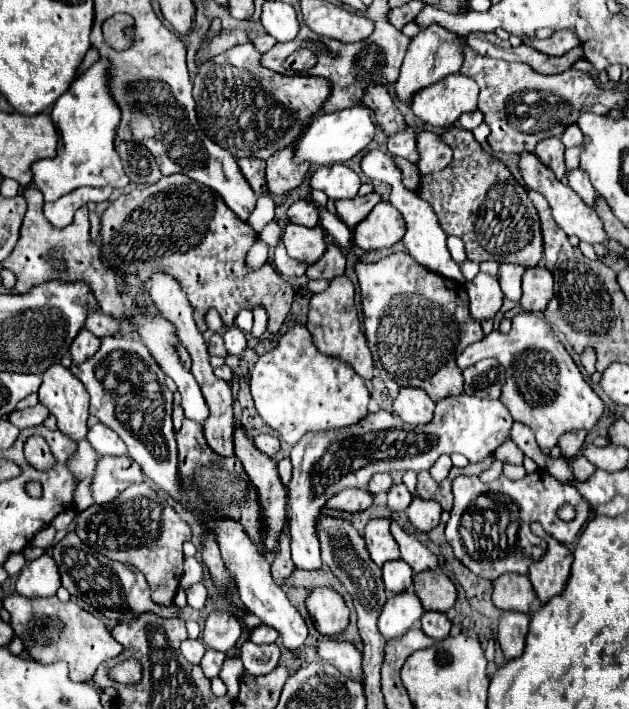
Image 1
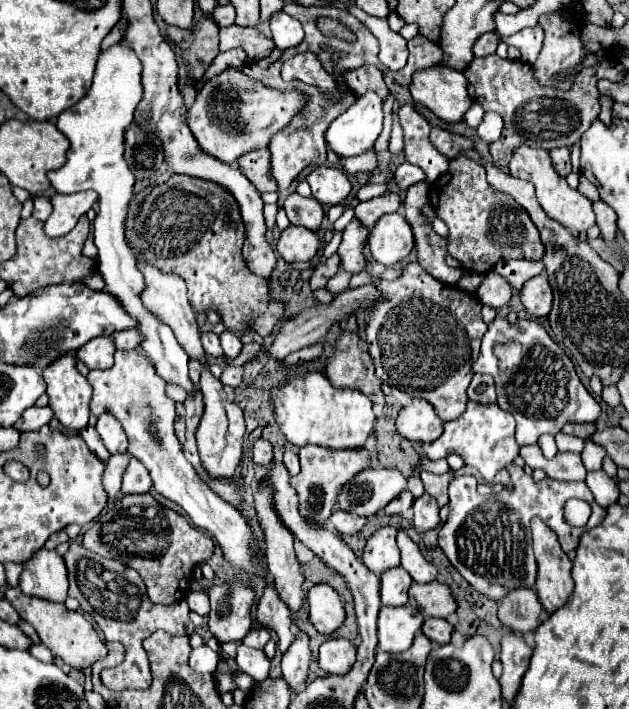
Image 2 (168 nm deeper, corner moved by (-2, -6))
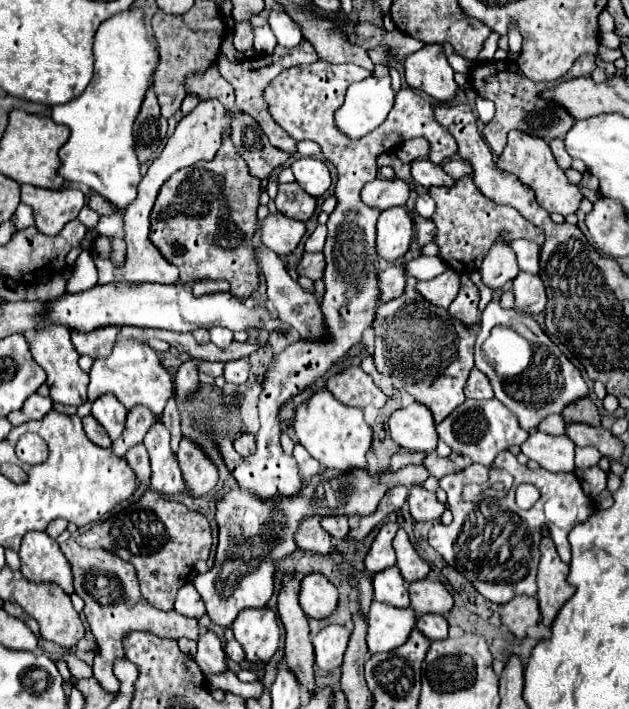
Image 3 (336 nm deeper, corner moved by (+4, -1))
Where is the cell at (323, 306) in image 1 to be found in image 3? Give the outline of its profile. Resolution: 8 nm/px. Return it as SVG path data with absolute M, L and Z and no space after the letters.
M349 366L343 372L329 376L325 386L339 402L357 408L365 408L369 404L383 408L387 400L387 396L373 384L373 378L359 366Z

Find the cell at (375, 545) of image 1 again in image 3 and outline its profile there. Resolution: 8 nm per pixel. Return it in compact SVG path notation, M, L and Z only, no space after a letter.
M385 522L379 528L379 532L365 556L365 570L367 572L375 574L375 572L381 572L389 566L395 566L395 550L391 546L391 540L393 540L397 528L399 526L395 522Z

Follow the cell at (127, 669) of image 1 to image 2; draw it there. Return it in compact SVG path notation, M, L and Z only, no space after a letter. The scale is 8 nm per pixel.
M71 543L63 559L69 569L69 597L75 597L81 603L81 611L89 613L97 621L107 641L119 641L125 645L123 663L113 669L101 671L103 683L113 691L147 689L147 685L151 685L151 671L141 643L157 629L163 629L169 635L191 635L195 631L195 625L189 619L189 605L185 601L175 605L151 603L145 591L145 583L135 569L123 565L121 561L87 553L81 543Z

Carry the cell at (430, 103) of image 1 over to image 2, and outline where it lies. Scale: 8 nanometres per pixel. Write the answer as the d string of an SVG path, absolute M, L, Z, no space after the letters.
M447 65L419 69L413 75L409 89L415 103L431 109L447 123L461 121L471 107L465 75Z

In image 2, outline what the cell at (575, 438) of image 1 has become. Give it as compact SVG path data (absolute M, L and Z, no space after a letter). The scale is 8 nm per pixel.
M567 423L561 431L563 431L563 433L571 433L571 435L575 435L575 437L589 439L591 433L595 431L595 423Z

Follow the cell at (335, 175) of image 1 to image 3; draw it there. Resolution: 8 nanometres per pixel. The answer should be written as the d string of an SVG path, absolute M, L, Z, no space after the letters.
M297 158L293 164L291 164L291 170L295 174L295 180L297 184L311 196L319 198L323 196L329 186L331 186L331 174L325 166L323 160L319 158Z

